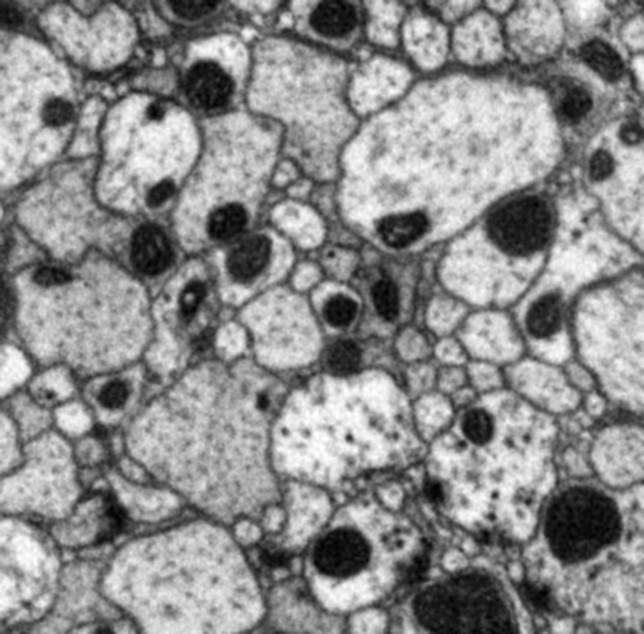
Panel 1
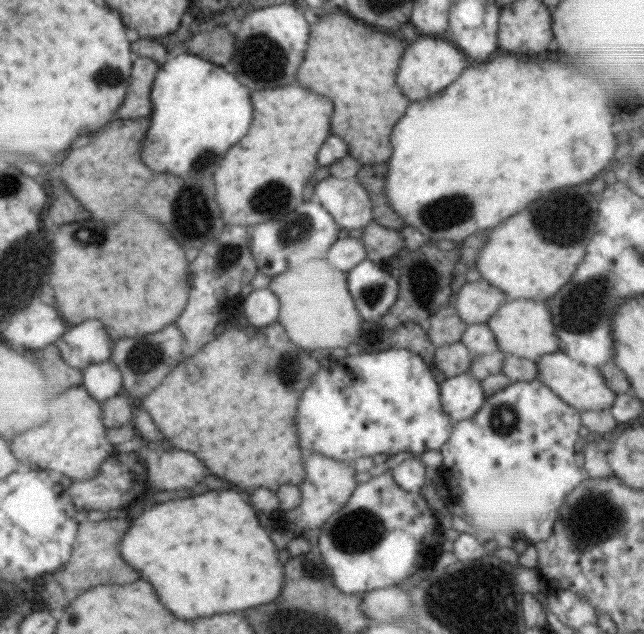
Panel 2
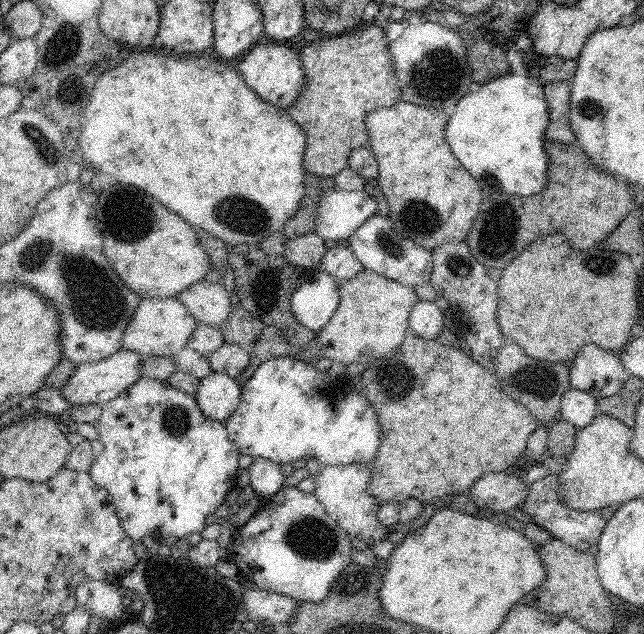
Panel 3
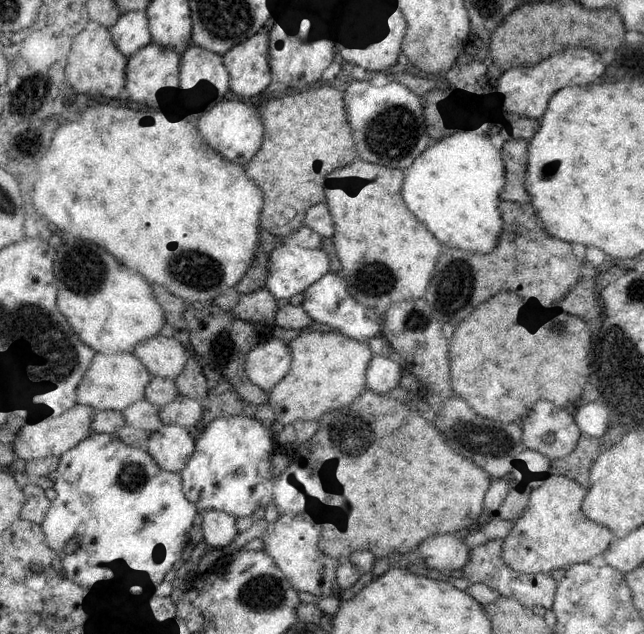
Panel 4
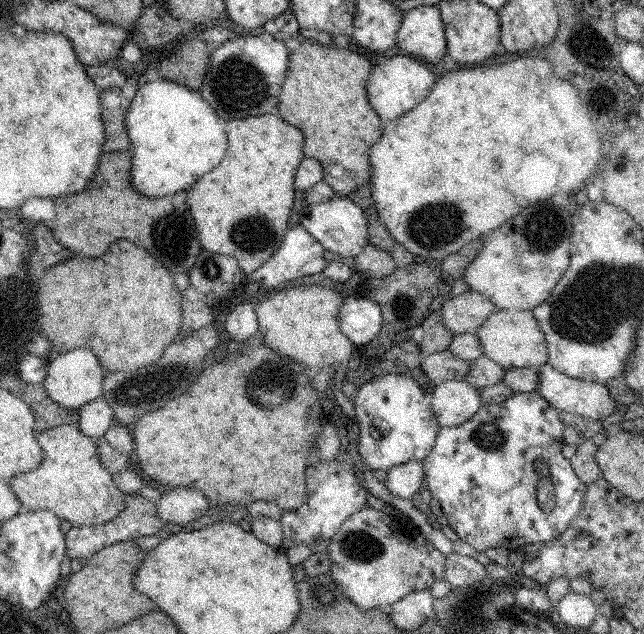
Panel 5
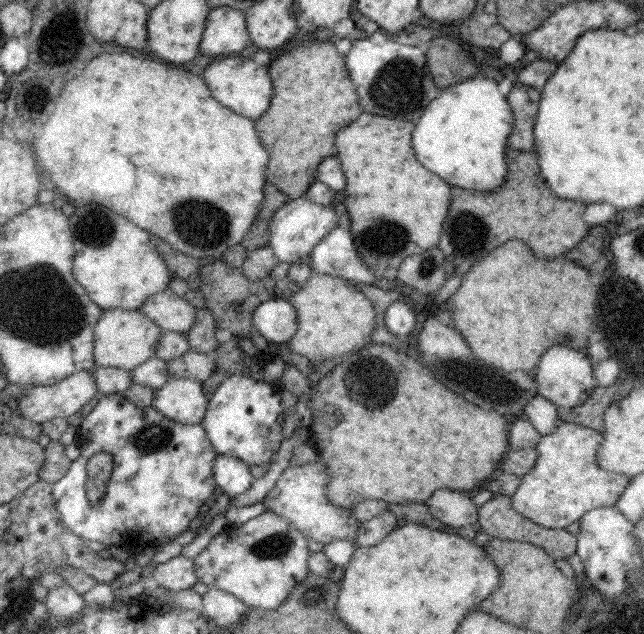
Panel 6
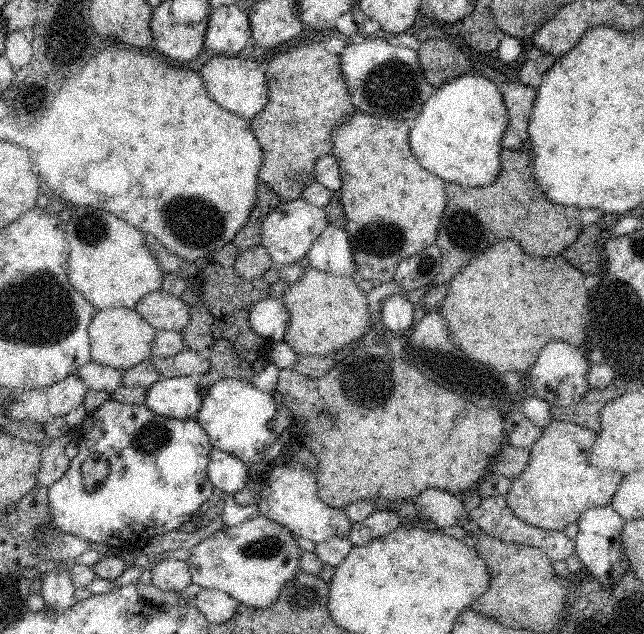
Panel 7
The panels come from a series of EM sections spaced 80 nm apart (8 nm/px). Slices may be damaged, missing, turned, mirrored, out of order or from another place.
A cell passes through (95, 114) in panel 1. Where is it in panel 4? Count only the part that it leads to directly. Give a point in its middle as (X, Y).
(515, 154)

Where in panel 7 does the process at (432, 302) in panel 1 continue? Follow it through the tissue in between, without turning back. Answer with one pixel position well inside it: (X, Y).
(164, 312)

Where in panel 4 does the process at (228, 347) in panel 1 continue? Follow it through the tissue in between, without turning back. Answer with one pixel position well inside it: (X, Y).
(382, 374)

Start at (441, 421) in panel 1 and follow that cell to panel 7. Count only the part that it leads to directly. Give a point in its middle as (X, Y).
(180, 398)

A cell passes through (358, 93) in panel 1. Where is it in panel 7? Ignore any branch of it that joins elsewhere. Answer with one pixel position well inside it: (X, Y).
(236, 84)

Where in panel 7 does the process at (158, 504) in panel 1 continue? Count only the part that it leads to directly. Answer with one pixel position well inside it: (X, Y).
(445, 510)

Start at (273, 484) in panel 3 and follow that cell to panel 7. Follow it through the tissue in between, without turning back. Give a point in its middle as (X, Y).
(228, 474)

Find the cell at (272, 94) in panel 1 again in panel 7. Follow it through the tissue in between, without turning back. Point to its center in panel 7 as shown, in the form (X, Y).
(309, 93)

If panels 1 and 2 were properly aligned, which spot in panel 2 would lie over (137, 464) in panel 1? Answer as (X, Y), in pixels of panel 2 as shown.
(157, 429)

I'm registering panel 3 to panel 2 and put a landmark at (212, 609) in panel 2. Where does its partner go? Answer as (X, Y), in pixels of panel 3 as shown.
(456, 628)

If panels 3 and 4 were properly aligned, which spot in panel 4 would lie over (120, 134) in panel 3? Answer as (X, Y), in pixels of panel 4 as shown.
(82, 186)

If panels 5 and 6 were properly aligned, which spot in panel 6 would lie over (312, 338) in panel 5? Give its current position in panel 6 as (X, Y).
(331, 338)

